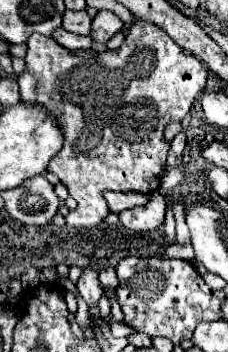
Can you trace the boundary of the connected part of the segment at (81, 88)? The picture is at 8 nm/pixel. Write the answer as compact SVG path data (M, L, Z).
M140 19L132 23L122 47L116 51L68 51L46 35L30 35L26 45L28 53L26 69L20 75L20 95L26 103L42 103L52 115L58 117L64 129L64 147L52 157L48 171L54 173L68 187L70 197L78 201L78 207L66 215L66 223L76 229L100 223L108 215L102 191L136 191L144 195L156 193L166 169L170 147L170 141L164 137L164 129L170 121L182 121L196 97L204 91L208 79L208 69L204 63L200 63L200 59L196 59L192 53L180 49L160 27Z

